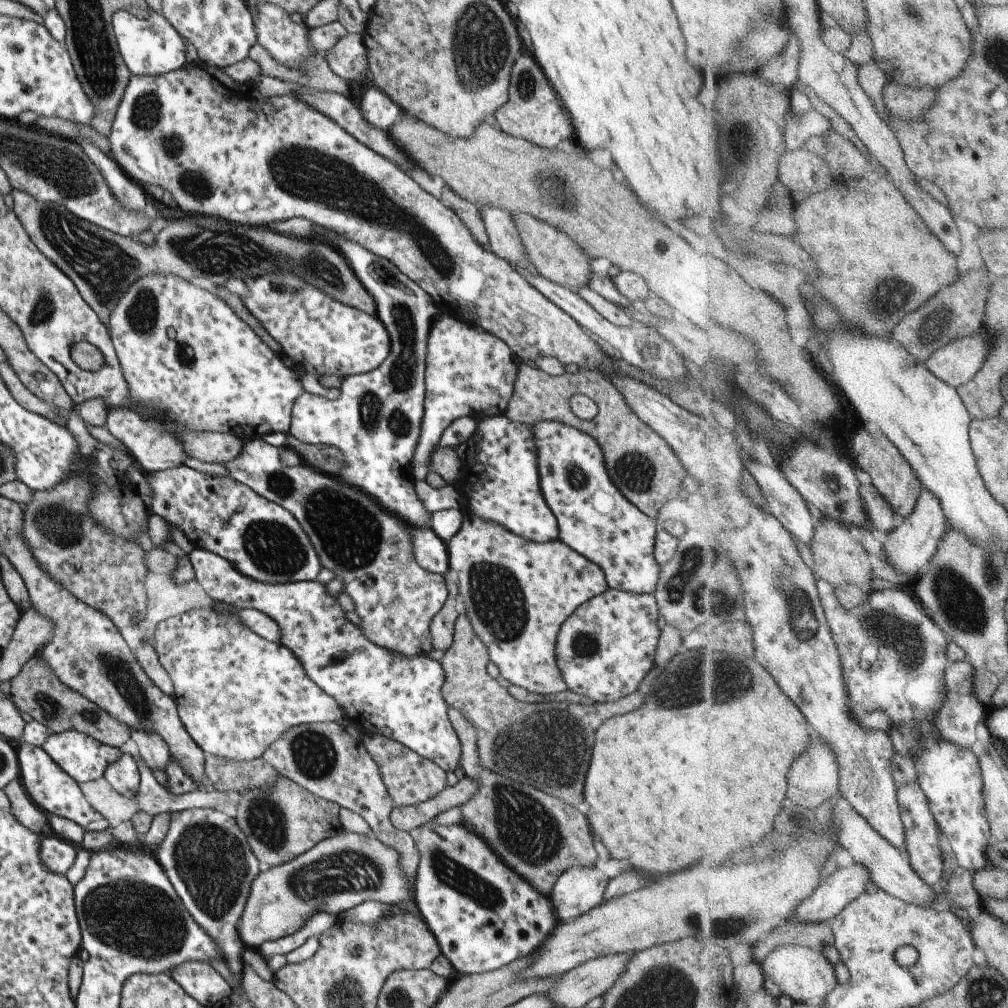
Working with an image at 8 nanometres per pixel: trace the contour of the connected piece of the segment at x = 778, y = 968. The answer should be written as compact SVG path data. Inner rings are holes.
M793 944L777 946L777 950L773 950L761 964L764 978L775 983L783 994L790 997L795 1004L823 1000L841 984L836 966L829 963L821 951L815 950L815 948L794 946Z

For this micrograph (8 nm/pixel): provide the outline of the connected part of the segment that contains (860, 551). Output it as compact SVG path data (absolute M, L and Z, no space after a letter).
M828 516L825 520L818 522L810 551L814 557L817 577L827 579L834 588L839 588L844 584L853 584L862 591L864 597L877 591L877 588L874 588L873 564L869 552L851 536L851 532L841 522Z

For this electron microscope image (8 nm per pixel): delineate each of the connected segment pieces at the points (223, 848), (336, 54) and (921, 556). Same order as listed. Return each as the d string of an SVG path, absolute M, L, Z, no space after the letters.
M216 808L184 809L181 812L173 812L169 817L167 834L162 843L152 849L152 854L171 882L173 890L181 898L183 906L191 914L191 918L199 924L199 928L203 928L209 934L211 940L217 942L219 954L225 956L229 972L235 978L239 978L243 970L241 951L245 948L237 936L237 920L246 904L251 882L259 872L257 860L249 850L247 840L239 826L235 824L235 820Z
M346 33L329 50L323 53L331 73L339 76L345 83L361 80L368 68L363 47L363 34Z
M925 487L915 506L914 514L911 514L911 517L908 518L898 519L895 529L891 530L891 533L881 536L889 564L893 568L901 570L903 574L911 574L911 576L917 574L917 572L922 572L933 560L933 556L937 554L939 544L941 544L941 540L948 530L949 524L945 512L941 508L939 498Z

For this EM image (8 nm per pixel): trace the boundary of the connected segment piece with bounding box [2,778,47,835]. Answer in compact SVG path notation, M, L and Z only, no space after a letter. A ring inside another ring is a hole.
M13 778L2 792L9 802L10 814L21 826L38 835L41 830L47 830L45 814L28 798L17 778Z

